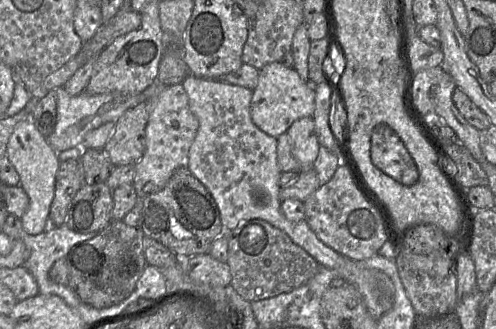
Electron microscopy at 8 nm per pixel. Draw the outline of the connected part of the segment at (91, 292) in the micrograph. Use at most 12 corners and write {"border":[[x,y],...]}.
{"border":[[112,220],[69,251],[68,286],[103,309],[148,265],[141,228]]}

